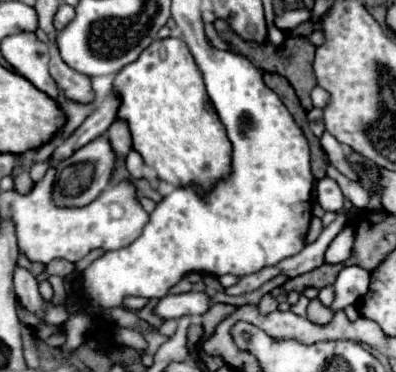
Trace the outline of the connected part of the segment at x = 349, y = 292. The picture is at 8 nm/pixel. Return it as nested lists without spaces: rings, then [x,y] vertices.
[[[345,266],[335,284],[333,284],[333,304],[329,306],[333,312],[343,310],[349,304],[357,304],[369,290],[369,274],[361,266]]]

